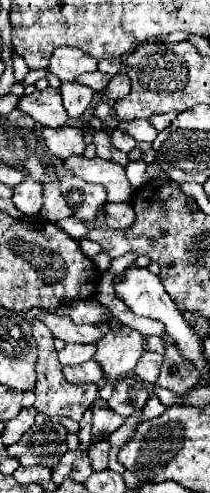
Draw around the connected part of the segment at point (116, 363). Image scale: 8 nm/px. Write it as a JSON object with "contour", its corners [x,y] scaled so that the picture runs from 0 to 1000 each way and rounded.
{"contour":[[[590,661],[552,682],[495,682],[457,702],[448,730],[495,746],[495,763],[562,771],[619,759],[657,726],[695,714],[695,682]]]}

